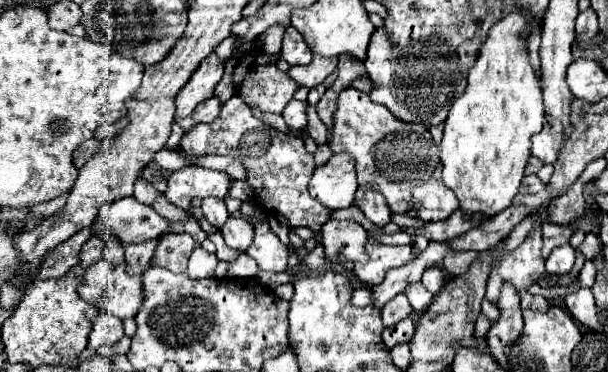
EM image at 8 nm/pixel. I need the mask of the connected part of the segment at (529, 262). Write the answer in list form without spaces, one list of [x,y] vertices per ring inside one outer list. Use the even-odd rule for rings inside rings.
[[[534,231],[534,235],[530,235],[530,239],[526,239],[526,243],[522,243],[518,249],[514,249],[508,255],[498,255],[498,259],[494,259],[492,271],[490,271],[490,279],[488,279],[488,289],[486,289],[486,299],[492,305],[498,303],[498,297],[500,297],[500,291],[502,291],[502,285],[504,283],[512,283],[518,293],[528,291],[528,287],[538,285],[540,281],[550,281],[552,287],[570,287],[572,283],[576,283],[576,277],[578,277],[578,273],[580,273],[585,261],[582,254],[576,250],[574,267],[572,267],[572,271],[568,275],[550,275],[545,271],[542,261],[542,244],[542,235],[538,235],[538,231]]]

